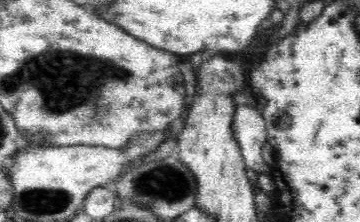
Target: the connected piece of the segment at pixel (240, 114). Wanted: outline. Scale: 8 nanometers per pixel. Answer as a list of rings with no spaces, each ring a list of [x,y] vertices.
[[[245,104],[238,105],[233,116],[232,129],[246,167],[258,173],[272,175],[273,165],[268,166],[261,156],[261,147],[266,142],[267,130],[260,110]]]

